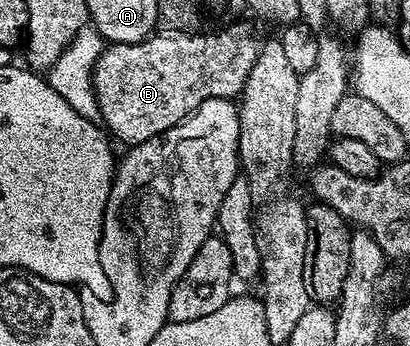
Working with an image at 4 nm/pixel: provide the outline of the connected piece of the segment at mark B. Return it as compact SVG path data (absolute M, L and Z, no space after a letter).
M232 22L214 34L155 34L139 44L108 43L107 49L99 57L94 57L95 72L91 76L95 83L99 116L106 131L116 141L124 140L127 146L144 144L149 138L177 126L209 98L216 96L231 100L238 97L249 78L249 70L253 70L253 62L257 62L261 47L260 41L255 41L254 30L243 23Z

